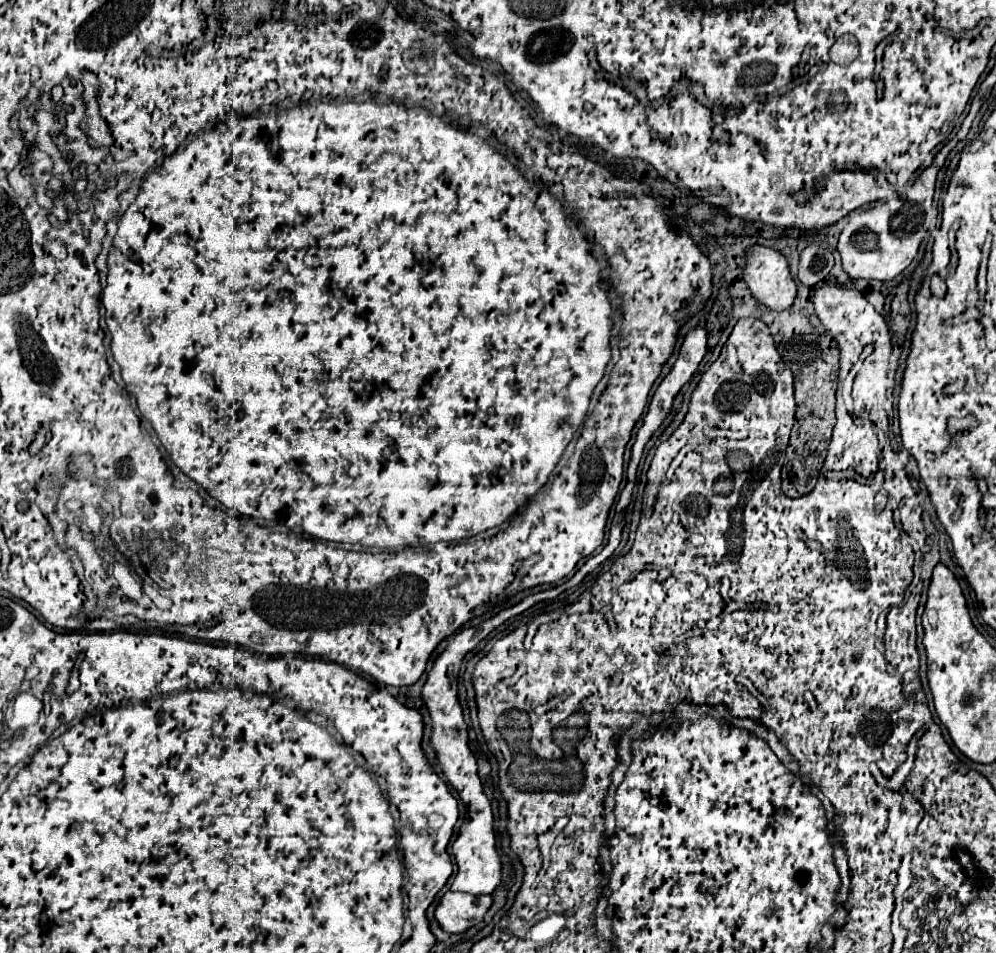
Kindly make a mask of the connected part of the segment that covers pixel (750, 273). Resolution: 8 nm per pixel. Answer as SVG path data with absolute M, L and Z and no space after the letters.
M753 245L745 251L743 281L751 295L773 311L787 309L797 293L785 257L763 245Z

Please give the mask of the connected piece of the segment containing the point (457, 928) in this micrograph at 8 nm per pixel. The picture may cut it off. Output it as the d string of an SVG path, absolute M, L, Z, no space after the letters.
M447 891L435 909L435 921L447 933L463 933L465 929L479 923L489 907L491 895Z

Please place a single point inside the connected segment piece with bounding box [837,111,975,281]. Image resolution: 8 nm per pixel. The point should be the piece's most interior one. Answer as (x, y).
(877, 243)

